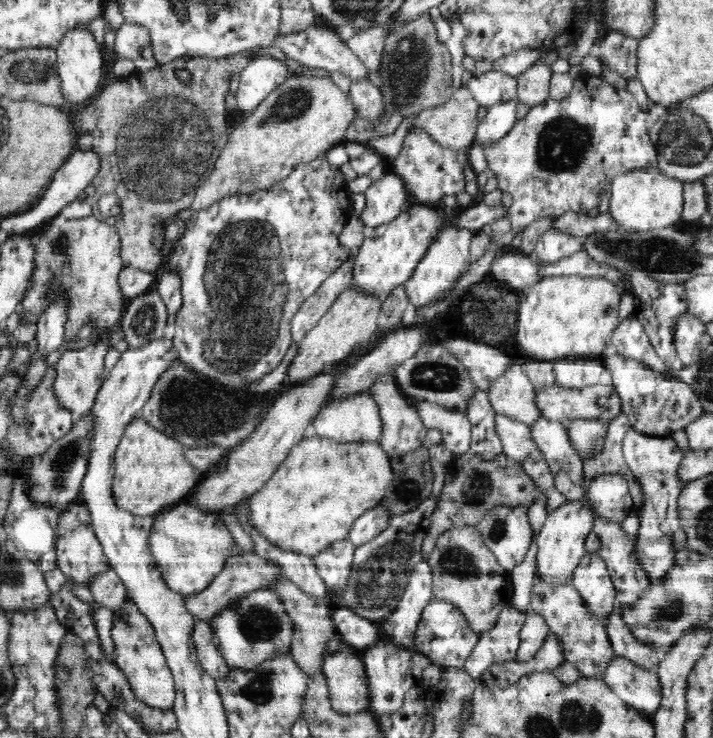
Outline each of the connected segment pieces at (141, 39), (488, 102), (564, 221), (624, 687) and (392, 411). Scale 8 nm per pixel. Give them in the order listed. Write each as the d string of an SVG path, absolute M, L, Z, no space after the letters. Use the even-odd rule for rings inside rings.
M124 22L116 32L113 51L118 59L127 58L136 61L141 58L141 50L149 46L152 46L152 41L148 29Z
M491 69L490 71L478 74L475 73L467 83L469 91L473 97L479 102L479 106L491 107L498 103L506 101L517 101L517 79L506 73Z
M567 212L554 219L550 229L571 234L585 241L591 234L610 231L614 228L617 228L617 226L609 213L600 213L595 217L590 217L588 213Z
M615 655L605 668L603 681L629 707L642 711L649 718L658 710L662 691L656 671L640 668L628 658Z
M394 374L380 376L369 389L369 393L379 407L382 420L380 444L385 453L392 457L420 449L423 446L428 429L420 421L418 411L412 407L411 402L399 390Z

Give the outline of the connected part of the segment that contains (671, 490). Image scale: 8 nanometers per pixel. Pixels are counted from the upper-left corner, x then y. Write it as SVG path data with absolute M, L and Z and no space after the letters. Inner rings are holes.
M633 427L626 431L622 449L625 463L642 487L642 505L634 510L634 516L640 520L640 529L634 538L634 555L642 563L642 570L646 571L651 582L659 584L666 572L674 566L677 553L672 544L672 536L681 529L677 502L680 490L685 485L678 479L678 468L686 453L672 436L644 435Z

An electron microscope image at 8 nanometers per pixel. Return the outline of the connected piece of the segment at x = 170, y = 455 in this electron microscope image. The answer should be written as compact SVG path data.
M138 414L134 420L125 428L116 450L111 491L117 508L125 509L134 517L154 517L193 493L201 473L186 460L186 448L180 442L148 425L142 414Z

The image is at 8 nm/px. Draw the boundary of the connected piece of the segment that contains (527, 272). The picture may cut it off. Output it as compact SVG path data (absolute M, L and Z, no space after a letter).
M520 252L498 256L493 260L488 273L491 278L507 281L517 291L538 284L543 277L538 273L538 259Z

